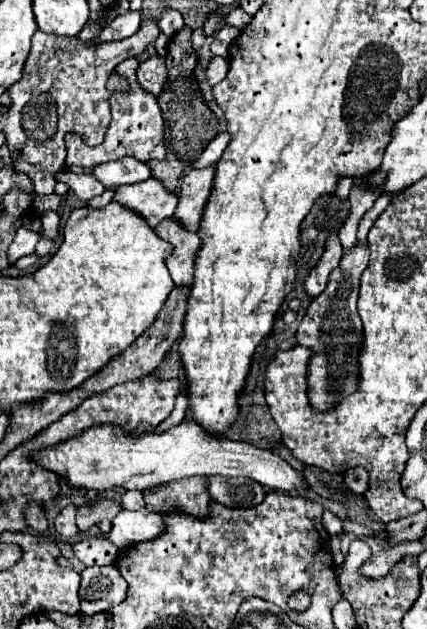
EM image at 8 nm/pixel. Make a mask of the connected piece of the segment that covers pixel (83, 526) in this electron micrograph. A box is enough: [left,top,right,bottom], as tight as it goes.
[77,500,121,532]

